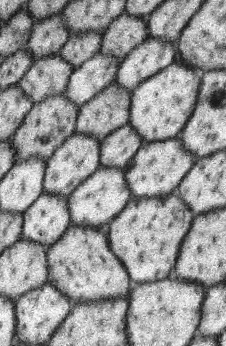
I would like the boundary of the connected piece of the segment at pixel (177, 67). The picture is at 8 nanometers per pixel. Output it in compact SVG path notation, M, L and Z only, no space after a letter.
M173 63L132 89L128 124L139 132L142 141L165 141L177 137L184 129L199 98L202 72L197 68Z

